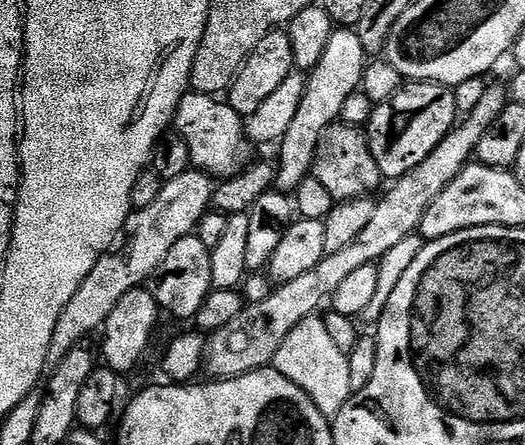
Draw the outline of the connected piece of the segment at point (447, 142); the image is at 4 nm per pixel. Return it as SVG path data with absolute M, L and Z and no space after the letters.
M491 83L484 90L484 99L476 105L476 110L472 110L461 122L454 125L453 130L444 138L444 142L440 142L440 146L436 146L436 150L432 150L432 154L428 154L428 158L424 158L424 162L420 162L420 166L416 166L408 174L404 174L400 179L393 181L385 189L386 197L375 203L374 213L368 221L368 226L364 226L364 230L360 230L360 234L356 234L356 238L344 250L339 252L331 252L316 266L312 266L312 270L308 270L308 274L300 274L300 278L292 278L292 282L277 285L271 296L266 296L263 300L258 300L254 305L250 304L242 309L239 316L224 326L222 329L216 329L208 340L208 372L210 368L211 377L229 378L232 376L243 376L249 372L258 372L262 368L268 368L273 365L277 351L283 345L284 340L296 326L309 316L315 315L319 311L317 309L322 303L329 301L336 294L336 289L344 283L359 266L368 266L384 258L384 254L388 254L388 250L393 248L400 242L404 242L404 238L415 235L421 229L422 219L428 210L428 206L432 206L432 202L441 192L446 189L448 182L452 182L452 178L456 178L458 174L464 171L466 165L475 159L480 140L484 138L484 134L488 134L488 130L496 118L500 118L500 114L505 110L508 103L508 92L505 87L502 88L498 84Z

